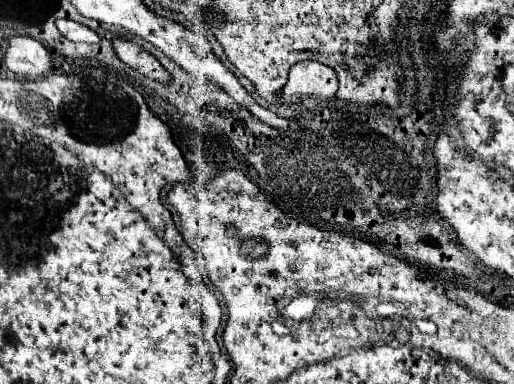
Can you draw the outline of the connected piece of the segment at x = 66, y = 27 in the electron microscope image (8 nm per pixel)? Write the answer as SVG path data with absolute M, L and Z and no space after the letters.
M56 20L56 28L62 32L62 36L66 36L72 42L86 42L86 44L98 44L100 42L100 36L94 30L82 26L74 20Z

